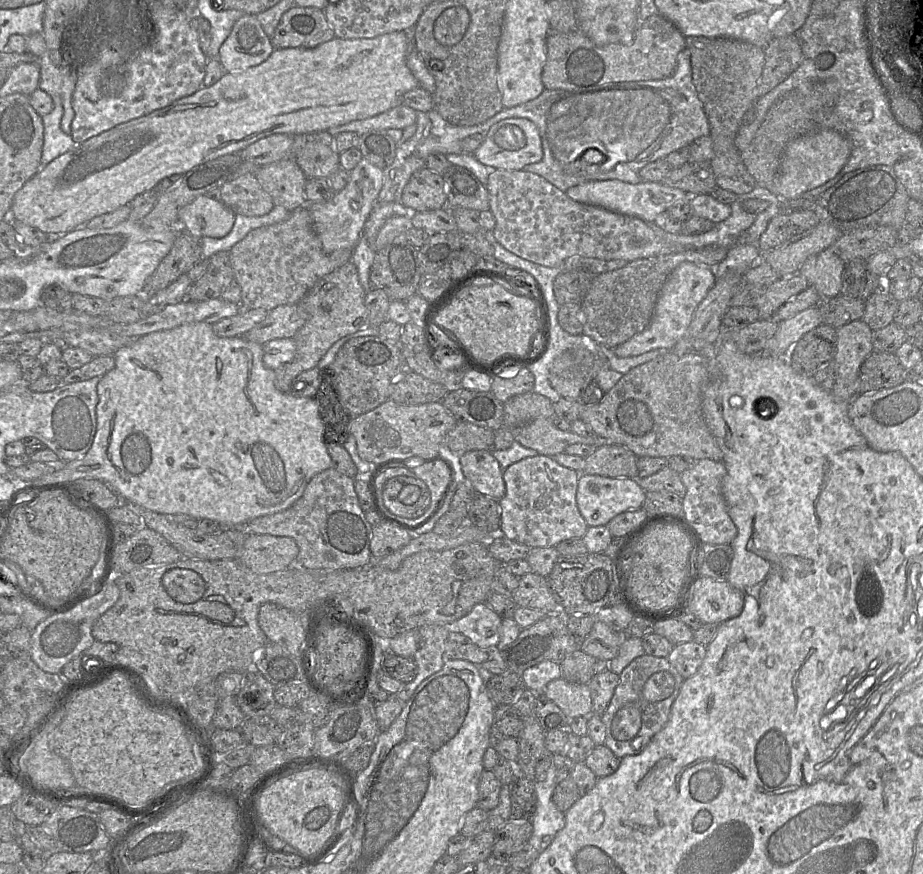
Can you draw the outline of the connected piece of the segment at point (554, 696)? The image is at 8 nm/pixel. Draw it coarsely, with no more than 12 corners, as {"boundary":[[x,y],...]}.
{"boundary":[[561,677],[544,695],[568,719],[593,713],[588,684]]}

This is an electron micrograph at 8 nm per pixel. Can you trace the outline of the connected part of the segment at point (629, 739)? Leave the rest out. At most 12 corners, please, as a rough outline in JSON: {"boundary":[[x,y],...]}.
{"boundary":[[635,658],[601,716],[605,746],[640,754],[684,680],[668,658]]}

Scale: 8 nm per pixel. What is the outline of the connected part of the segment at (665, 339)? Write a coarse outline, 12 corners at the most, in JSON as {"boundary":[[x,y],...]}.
{"boundary":[[683,262],[663,284],[648,326],[613,349],[621,358],[671,350],[715,284]]}

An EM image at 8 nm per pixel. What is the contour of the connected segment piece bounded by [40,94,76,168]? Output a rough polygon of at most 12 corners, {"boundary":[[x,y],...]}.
{"boundary":[[60,94],[42,117],[44,142],[40,168],[73,149],[76,143],[60,127]]}

